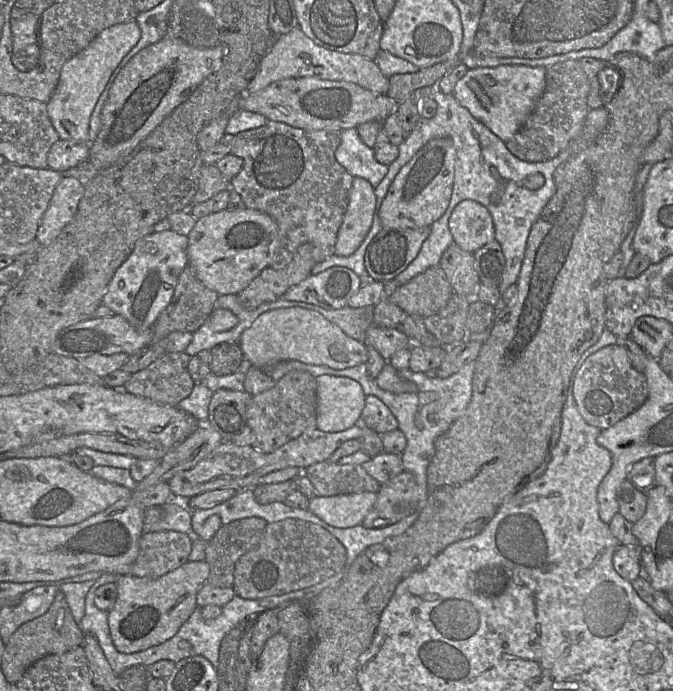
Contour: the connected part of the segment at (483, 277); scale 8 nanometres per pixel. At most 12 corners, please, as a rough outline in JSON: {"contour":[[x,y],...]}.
{"contour":[[494,239],[473,253],[481,284],[498,286],[505,257]]}

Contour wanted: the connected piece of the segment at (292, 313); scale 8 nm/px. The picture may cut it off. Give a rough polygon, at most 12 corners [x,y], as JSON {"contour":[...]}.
{"contour":[[301,307],[261,314],[238,343],[259,369],[295,360],[341,370],[365,343]]}

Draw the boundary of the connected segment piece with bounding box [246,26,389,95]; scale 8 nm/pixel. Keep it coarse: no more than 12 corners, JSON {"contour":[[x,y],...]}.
{"contour":[[298,26],[276,36],[246,94],[299,77],[385,94],[375,61],[317,45]]}

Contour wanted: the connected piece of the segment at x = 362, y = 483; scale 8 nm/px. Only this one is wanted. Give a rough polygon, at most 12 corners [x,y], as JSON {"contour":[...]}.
{"contour":[[326,460],[302,473],[316,496],[377,493],[358,464]]}

